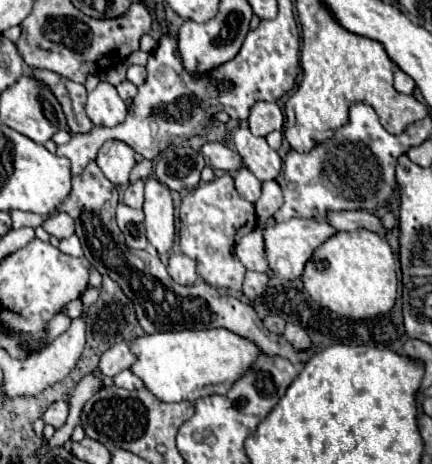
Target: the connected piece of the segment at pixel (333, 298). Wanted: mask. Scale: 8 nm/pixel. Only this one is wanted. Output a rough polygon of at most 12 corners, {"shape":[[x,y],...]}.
{"shape":[[336,233],[306,263],[316,303],[350,319],[388,313],[388,241]]}

